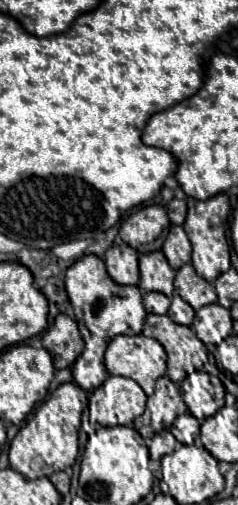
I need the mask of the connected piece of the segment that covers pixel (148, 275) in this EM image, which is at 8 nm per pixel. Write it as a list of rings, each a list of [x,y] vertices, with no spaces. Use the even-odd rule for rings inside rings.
[[[162,251],[140,255],[140,283],[138,283],[138,287],[142,291],[160,291],[166,297],[172,297],[174,275],[176,275],[176,271],[168,265]]]

